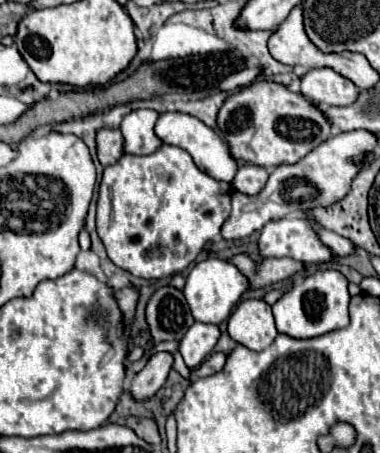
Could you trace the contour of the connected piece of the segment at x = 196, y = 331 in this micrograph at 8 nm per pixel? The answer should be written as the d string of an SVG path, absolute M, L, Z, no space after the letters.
M193 323L187 331L187 335L181 339L179 351L185 359L185 365L189 369L199 367L203 359L213 351L213 347L219 341L219 327L217 325L205 325L205 323Z

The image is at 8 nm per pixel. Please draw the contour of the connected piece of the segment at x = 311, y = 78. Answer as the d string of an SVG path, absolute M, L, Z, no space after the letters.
M319 67L301 77L301 93L321 105L351 105L355 103L357 87L333 69Z

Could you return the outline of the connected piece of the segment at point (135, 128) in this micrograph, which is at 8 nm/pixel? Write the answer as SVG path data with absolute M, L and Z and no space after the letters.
M139 109L131 111L123 123L121 133L125 137L125 153L131 155L151 155L155 149L163 145L159 137L155 137L155 121L159 113L153 109Z

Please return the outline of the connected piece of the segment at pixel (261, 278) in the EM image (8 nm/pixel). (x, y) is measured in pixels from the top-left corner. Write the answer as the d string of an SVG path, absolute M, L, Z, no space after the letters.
M237 253L227 261L233 263L249 279L249 291L271 287L273 283L291 277L295 271L303 267L293 259L275 259L275 257L257 263L247 253Z

